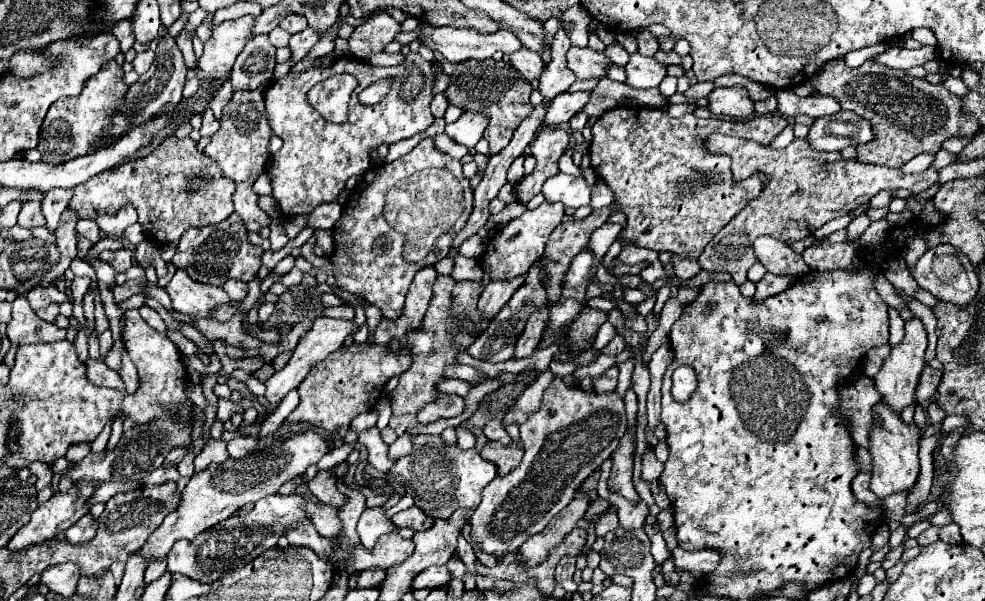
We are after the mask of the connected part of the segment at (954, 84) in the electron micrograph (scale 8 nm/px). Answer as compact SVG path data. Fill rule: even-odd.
M949 76L943 84L948 91L959 98L964 97L969 92L969 89L963 83L961 78Z

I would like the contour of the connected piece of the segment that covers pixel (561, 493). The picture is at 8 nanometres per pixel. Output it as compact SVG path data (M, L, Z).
M553 377L543 393L541 407L519 425L521 441L525 443L521 465L507 475L497 475L489 487L481 491L483 501L471 517L471 543L479 543L483 551L495 557L519 549L525 539L543 531L545 525L571 503L583 481L617 449L625 429L625 403L617 391L583 391L579 385L569 387L563 379Z

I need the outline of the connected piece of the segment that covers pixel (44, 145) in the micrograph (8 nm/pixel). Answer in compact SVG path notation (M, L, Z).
M109 61L105 63L105 67L101 67L97 75L87 79L79 95L59 99L57 103L51 105L39 133L37 149L41 153L41 161L59 165L69 159L87 155L91 145L99 145L99 139L105 135L105 125L115 115L117 105L121 105L121 99L125 97L127 91L127 85L123 83L121 77L123 69L115 61Z

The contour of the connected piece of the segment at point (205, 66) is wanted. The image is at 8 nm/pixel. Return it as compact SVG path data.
M251 15L235 19L235 21L223 21L213 27L211 37L205 41L203 55L197 65L197 79L199 83L217 79L221 75L227 75L245 47L245 43L253 37L249 35L249 27L253 27Z

